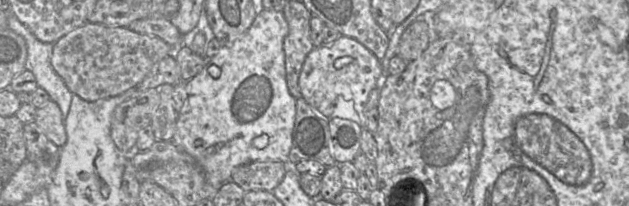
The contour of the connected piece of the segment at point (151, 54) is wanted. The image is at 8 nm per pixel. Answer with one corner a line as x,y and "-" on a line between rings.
87,22
53,44
51,66
73,95
95,102
137,87
159,61
173,56
174,50
163,40
136,33
129,27

